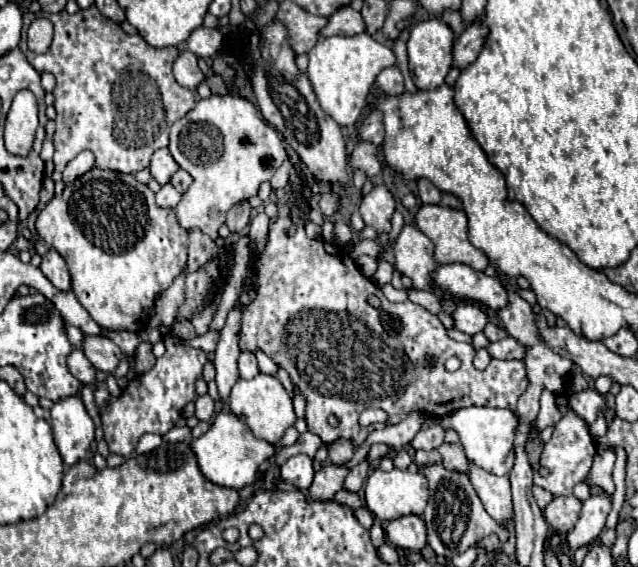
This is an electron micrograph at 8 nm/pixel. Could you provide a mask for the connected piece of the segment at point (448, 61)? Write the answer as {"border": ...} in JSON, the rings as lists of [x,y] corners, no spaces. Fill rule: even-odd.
{"border":[[[438,18],[424,20],[410,30],[408,66],[410,66],[410,74],[412,74],[416,88],[434,90],[444,84],[444,78],[448,70],[452,68],[452,44],[454,44],[454,32],[448,28],[448,24],[444,24]]]}

